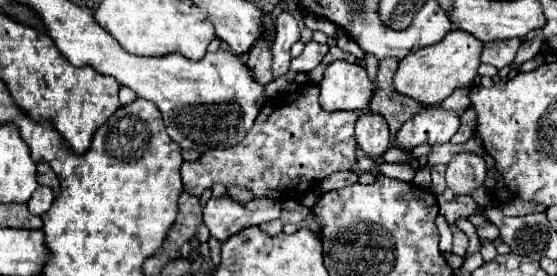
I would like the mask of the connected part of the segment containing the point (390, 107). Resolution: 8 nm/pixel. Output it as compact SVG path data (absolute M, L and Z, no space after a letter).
M386 57L378 63L378 73L376 73L378 89L370 101L370 109L388 121L391 133L390 146L398 148L394 140L398 129L402 127L402 123L406 119L410 119L414 113L418 113L422 109L422 105L416 103L414 99L406 99L394 91L392 77L394 77L396 65L398 65L398 61L394 57Z

